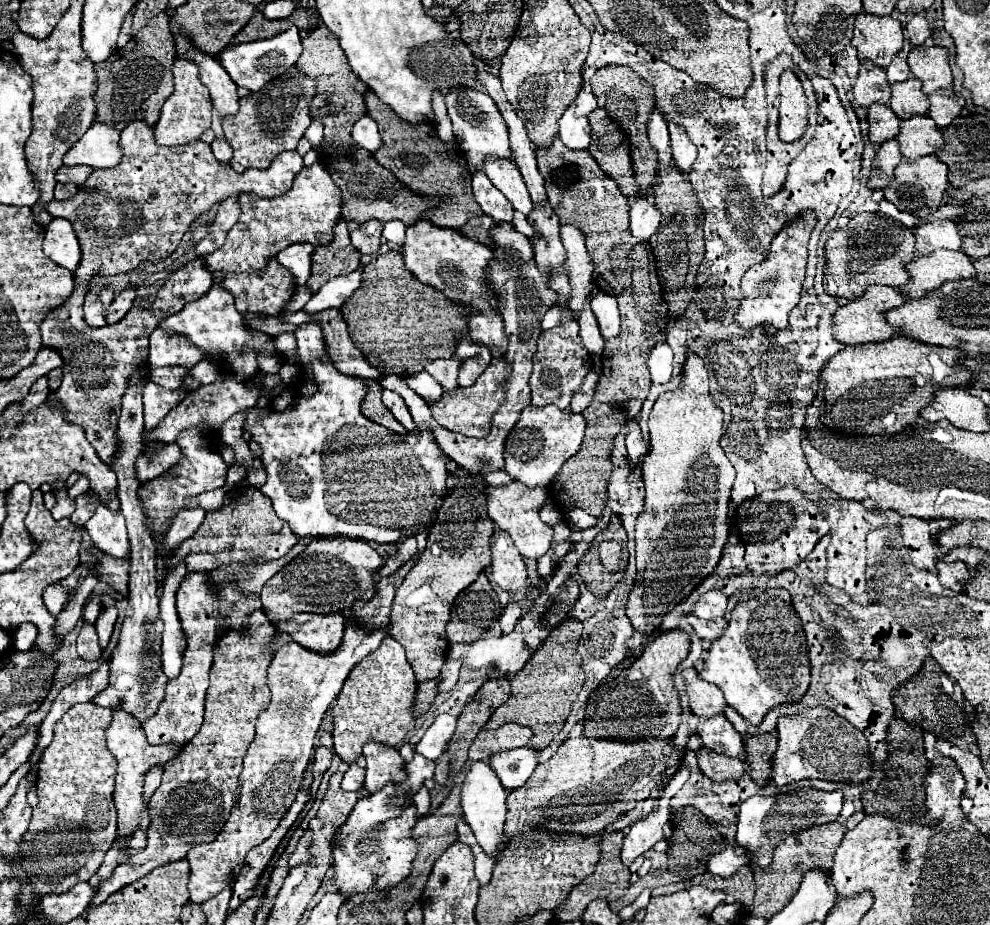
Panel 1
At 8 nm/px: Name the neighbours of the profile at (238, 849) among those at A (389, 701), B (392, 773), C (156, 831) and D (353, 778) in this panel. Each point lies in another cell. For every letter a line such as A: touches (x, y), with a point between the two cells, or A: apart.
A: touches (357, 664)
B: apart
C: touches (242, 762)
D: apart

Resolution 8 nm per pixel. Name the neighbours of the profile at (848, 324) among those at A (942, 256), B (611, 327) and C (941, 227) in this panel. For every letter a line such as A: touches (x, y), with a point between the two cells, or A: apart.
A: touches (903, 293)
B: apart
C: apart

